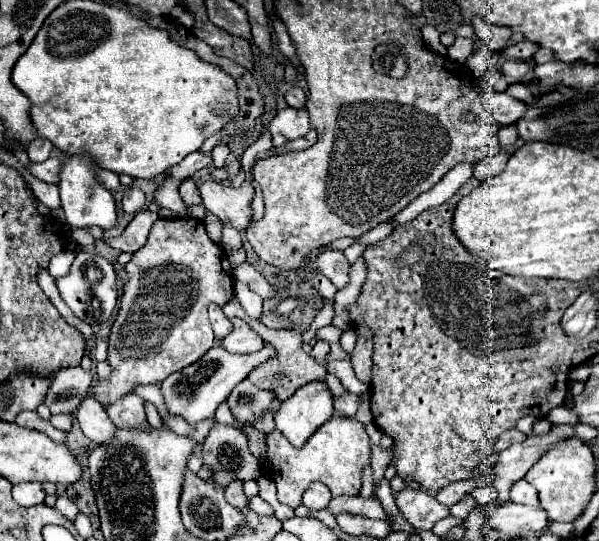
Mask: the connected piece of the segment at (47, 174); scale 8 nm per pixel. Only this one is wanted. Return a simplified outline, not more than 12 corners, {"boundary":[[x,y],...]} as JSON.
{"boundary":[[49,156],[29,170],[39,180],[57,184],[61,172],[59,156]]}

